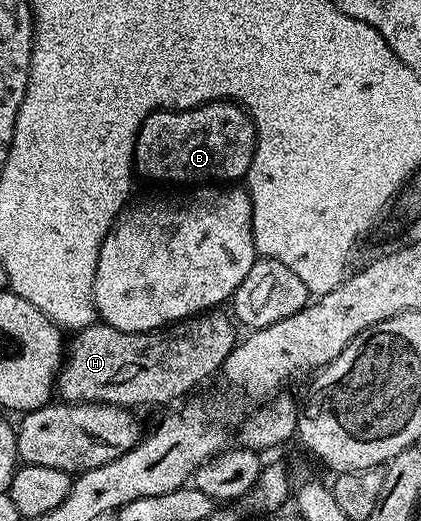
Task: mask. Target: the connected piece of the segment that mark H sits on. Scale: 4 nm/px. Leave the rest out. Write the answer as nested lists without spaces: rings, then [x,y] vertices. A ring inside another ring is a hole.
[[[209,310],[184,320],[177,320],[153,332],[127,332],[114,326],[97,322],[79,329],[66,348],[63,365],[58,373],[58,396],[61,401],[70,404],[113,404],[119,408],[140,410],[145,404],[156,408],[159,404],[168,404],[179,396],[187,397],[203,380],[219,373],[226,358],[235,350],[238,343],[237,325],[231,315],[223,316],[220,310]]]

